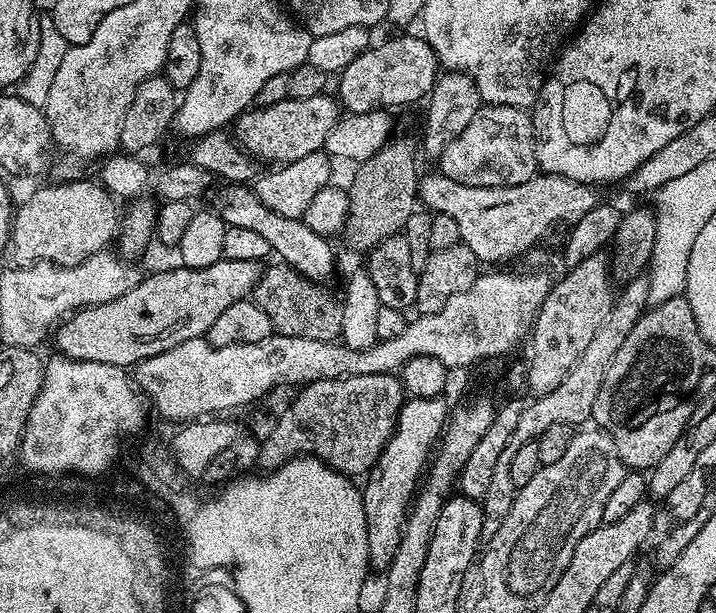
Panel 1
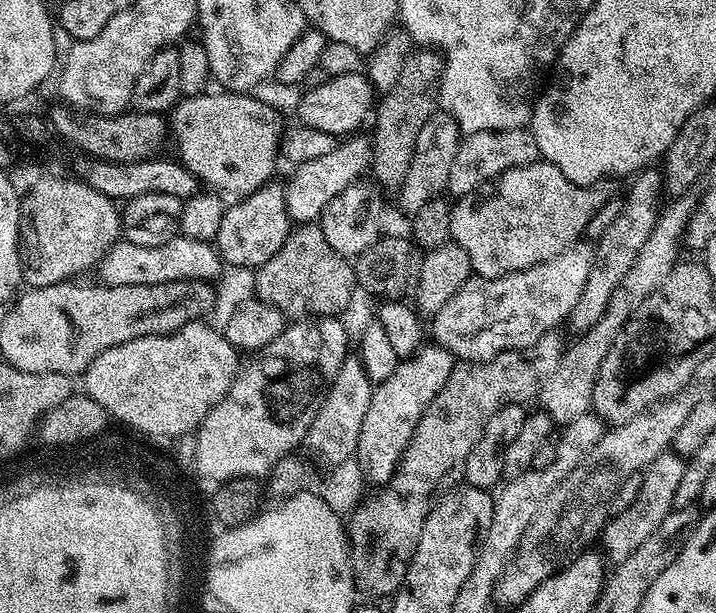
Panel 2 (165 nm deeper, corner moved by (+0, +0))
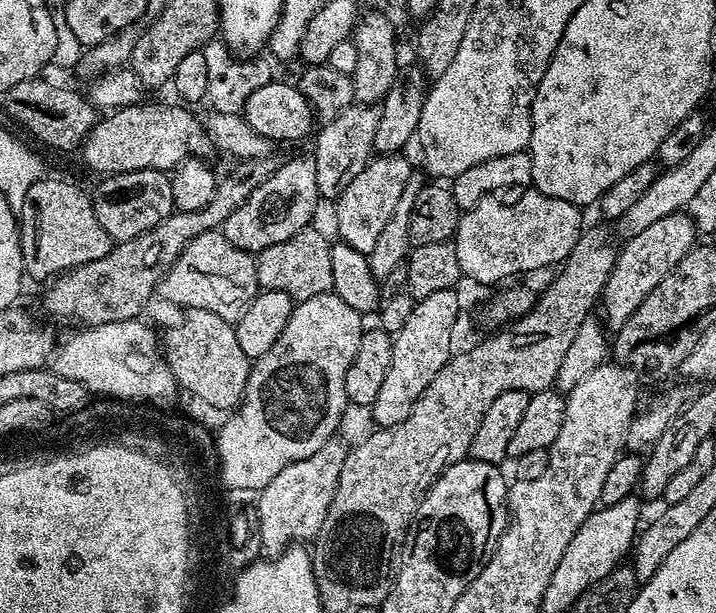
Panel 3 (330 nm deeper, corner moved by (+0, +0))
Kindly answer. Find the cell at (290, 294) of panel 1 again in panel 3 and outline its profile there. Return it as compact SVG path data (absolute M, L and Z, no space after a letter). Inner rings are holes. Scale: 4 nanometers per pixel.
M316 226L304 228L294 238L286 238L278 246L266 246L266 250L255 253L256 273L260 288L264 290L282 290L290 294L293 302L314 298L314 294L332 291L334 269L330 266L332 244Z

